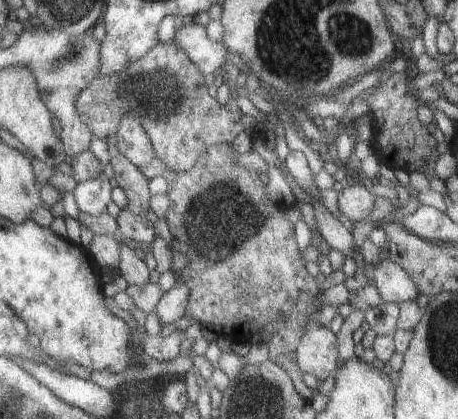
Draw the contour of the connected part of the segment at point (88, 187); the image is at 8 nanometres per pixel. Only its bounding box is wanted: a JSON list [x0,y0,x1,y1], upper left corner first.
[72,173,113,215]

